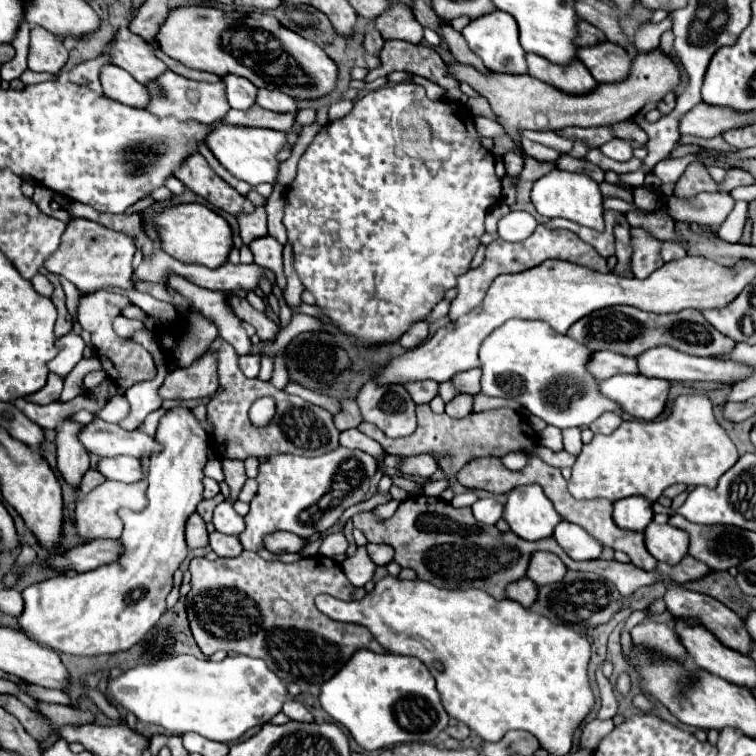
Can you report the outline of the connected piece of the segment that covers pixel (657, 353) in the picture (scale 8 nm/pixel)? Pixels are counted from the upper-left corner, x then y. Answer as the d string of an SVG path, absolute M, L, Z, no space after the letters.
M653 347L637 357L639 371L645 377L659 377L667 381L713 381L713 383L739 383L741 379L747 379L753 375L755 367L745 367L745 363L729 363L727 359L717 357L693 357L687 353L681 353L671 347Z

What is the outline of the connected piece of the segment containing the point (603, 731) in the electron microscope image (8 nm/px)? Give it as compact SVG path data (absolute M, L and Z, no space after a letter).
M593 719L589 721L585 727L583 727L583 735L581 735L581 747L589 747L589 749L595 749L597 743L607 735L611 733L615 727L613 719L607 719L607 721L601 721L601 719Z

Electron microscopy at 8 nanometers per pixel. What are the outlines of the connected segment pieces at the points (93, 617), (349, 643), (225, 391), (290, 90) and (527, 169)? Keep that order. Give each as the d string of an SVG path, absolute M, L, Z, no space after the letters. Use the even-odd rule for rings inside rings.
M175 407L161 419L155 439L163 445L163 451L153 455L149 465L149 489L147 489L149 505L143 511L129 511L129 509L119 511L119 517L123 521L123 533L119 539L123 549L119 559L109 565L97 567L93 571L77 573L75 577L57 575L47 581L35 583L23 591L25 609L19 617L19 623L23 631L41 645L47 645L59 653L87 655L87 657L103 653L119 653L139 643L163 615L165 599L173 589L173 573L187 557L185 523L189 515L195 513L197 503L203 499L203 467L207 463L209 435L201 429L191 409Z
M243 551L243 555L235 559L209 561L203 557L195 557L189 565L189 571L193 579L191 591L187 595L187 615L191 621L193 637L207 657L219 649L235 651L241 655L263 659L269 669L273 669L287 683L297 681L301 685L321 685L329 681L359 649L387 653L365 627L333 621L315 607L313 599L319 593L329 593L339 599L363 599L367 595L365 589L349 583L349 579L341 571L341 565L333 559L317 555L285 565L279 561L265 561L253 551Z
M221 341L219 347L217 347L217 373L219 373L219 387L221 387L221 393L217 393L211 403L207 405L207 417L213 425L213 435L217 439L217 449L223 457L229 457L229 459L247 459L249 455L255 455L259 457L261 461L263 459L269 459L269 455L277 455L277 453L289 453L289 455L301 455L301 457L317 457L317 455L323 455L323 453L329 453L333 451L337 445L339 445L339 431L335 429L333 425L333 415L329 411L325 411L323 407L317 407L297 395L289 395L285 391L277 391L271 383L263 383L259 379L247 379L239 365L237 365L237 353L233 351L233 347L229 347L229 343ZM265 395L271 395L275 397L277 401L277 415L273 419L273 423L269 427L263 427L263 429L257 429L251 425L249 421L249 407L253 405L255 399L259 397L265 397Z
M199 5L175 7L169 9L169 15L159 27L155 41L165 55L191 69L217 73L219 77L235 73L249 79L255 87L281 89L293 99L323 97L335 87L337 81L337 65L321 47L309 39L301 39L301 35L283 27L273 15L261 11L231 13ZM225 29L237 29L229 41L231 51L223 49L221 43L221 33Z
M527 157L523 173L517 177L517 183L519 181L531 181L533 183L533 181L541 179L541 175L547 175L549 171L553 171L553 163L539 163L539 161Z

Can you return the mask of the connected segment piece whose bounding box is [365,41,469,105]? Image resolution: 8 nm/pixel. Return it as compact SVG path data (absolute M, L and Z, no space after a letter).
M385 41L383 51L379 55L381 67L371 69L365 77L365 81L373 81L377 77L385 77L393 71L409 71L413 75L421 75L437 85L441 85L447 91L447 99L455 103L467 103L467 95L461 93L459 81L453 79L447 71L445 61L433 47L425 45L413 45L405 41Z

